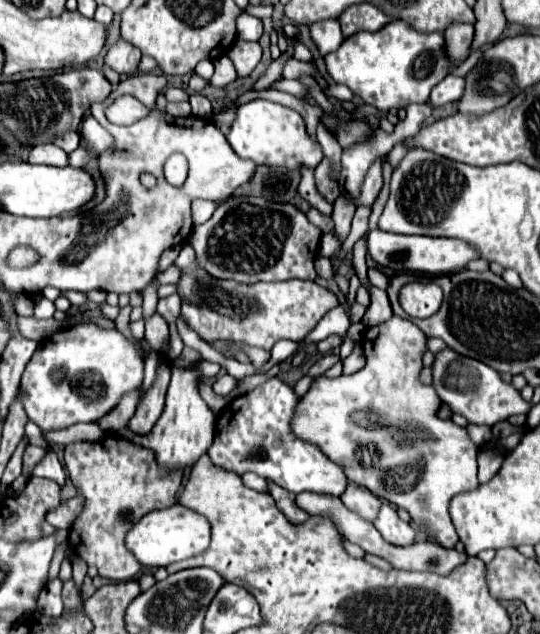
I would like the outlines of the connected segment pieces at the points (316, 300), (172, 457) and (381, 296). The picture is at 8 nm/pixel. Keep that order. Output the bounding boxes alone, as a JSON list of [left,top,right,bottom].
[[174,245,338,349],[118,361,220,471],[362,287,392,327]]

